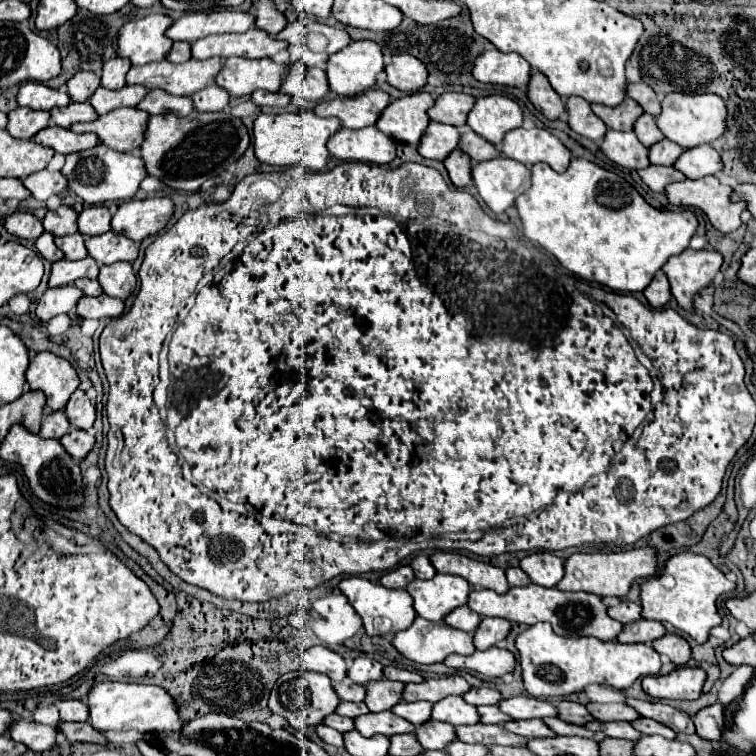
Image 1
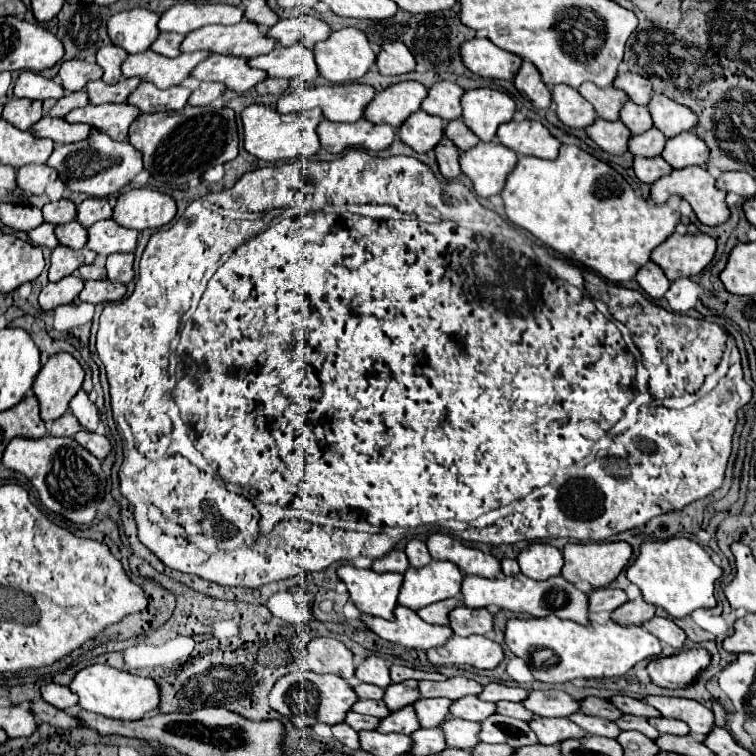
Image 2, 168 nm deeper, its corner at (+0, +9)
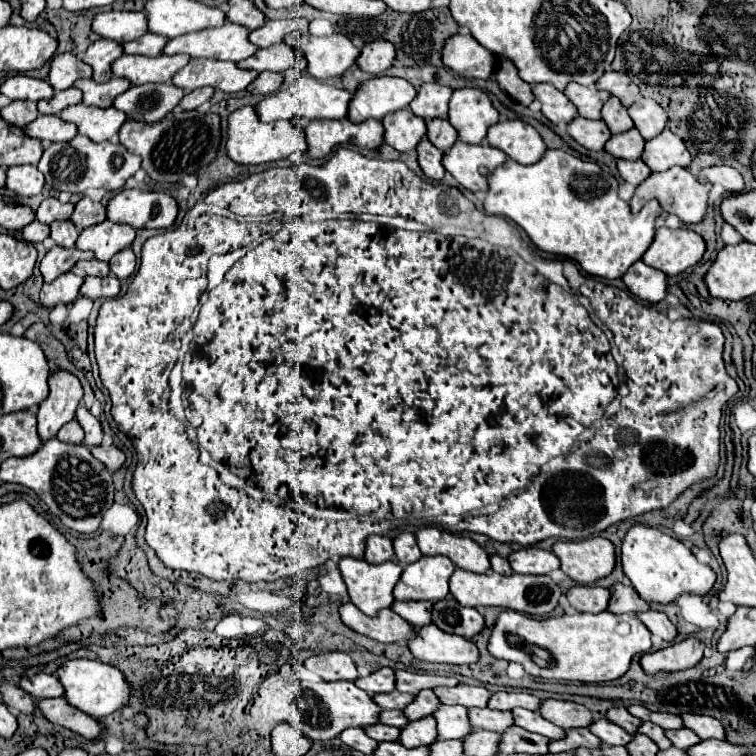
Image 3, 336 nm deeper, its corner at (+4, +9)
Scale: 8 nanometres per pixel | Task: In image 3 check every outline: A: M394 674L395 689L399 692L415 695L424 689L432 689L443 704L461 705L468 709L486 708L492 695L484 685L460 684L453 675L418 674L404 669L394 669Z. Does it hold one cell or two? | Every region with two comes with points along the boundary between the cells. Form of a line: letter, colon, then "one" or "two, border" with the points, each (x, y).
A: two, border (458, 683), (452, 686), (436, 686), (431, 688)

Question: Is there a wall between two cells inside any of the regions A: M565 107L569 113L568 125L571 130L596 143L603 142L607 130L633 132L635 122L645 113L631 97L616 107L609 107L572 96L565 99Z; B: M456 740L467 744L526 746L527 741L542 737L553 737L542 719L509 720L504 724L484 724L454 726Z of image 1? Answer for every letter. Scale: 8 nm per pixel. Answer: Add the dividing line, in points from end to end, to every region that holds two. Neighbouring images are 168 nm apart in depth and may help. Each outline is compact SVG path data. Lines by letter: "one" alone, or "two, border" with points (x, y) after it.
A: two, border (591, 104), (590, 108), (592, 111), (608, 129)
B: two, border (503, 724), (509, 732), (523, 736), (527, 740)

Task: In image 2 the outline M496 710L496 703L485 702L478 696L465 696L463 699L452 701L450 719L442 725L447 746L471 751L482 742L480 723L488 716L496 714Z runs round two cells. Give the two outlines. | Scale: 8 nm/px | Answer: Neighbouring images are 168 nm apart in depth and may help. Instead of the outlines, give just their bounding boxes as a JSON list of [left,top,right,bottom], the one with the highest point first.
[[450,696,496,723],[442,717,482,751]]

